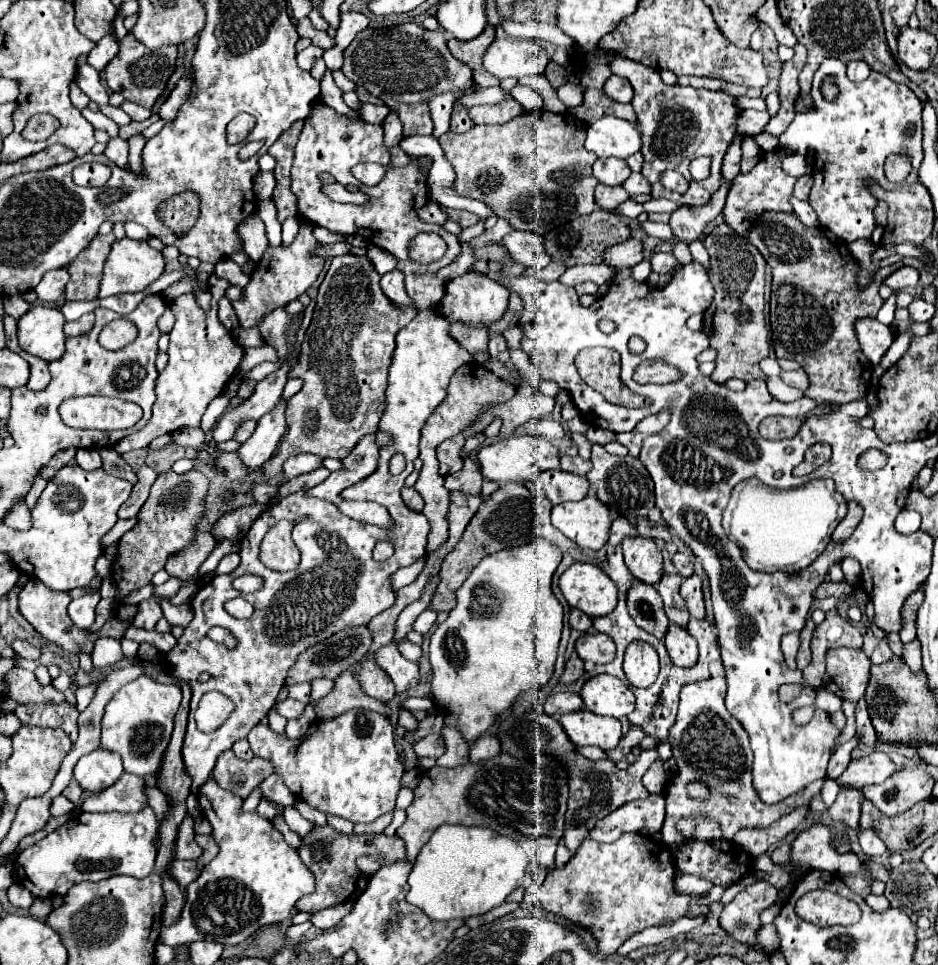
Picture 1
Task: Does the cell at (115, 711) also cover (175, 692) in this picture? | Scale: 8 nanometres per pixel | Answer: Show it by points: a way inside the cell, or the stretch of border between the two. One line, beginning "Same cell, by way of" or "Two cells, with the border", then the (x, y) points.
Same cell, by way of (149, 717)

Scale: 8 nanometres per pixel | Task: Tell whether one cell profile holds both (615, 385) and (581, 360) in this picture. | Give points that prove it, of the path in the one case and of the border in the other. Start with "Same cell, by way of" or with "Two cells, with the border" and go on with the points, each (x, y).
Same cell, by way of (602, 381)

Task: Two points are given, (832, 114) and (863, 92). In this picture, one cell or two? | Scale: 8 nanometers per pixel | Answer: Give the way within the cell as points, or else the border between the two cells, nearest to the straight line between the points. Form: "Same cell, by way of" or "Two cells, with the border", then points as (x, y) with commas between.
Same cell, by way of (841, 104)

